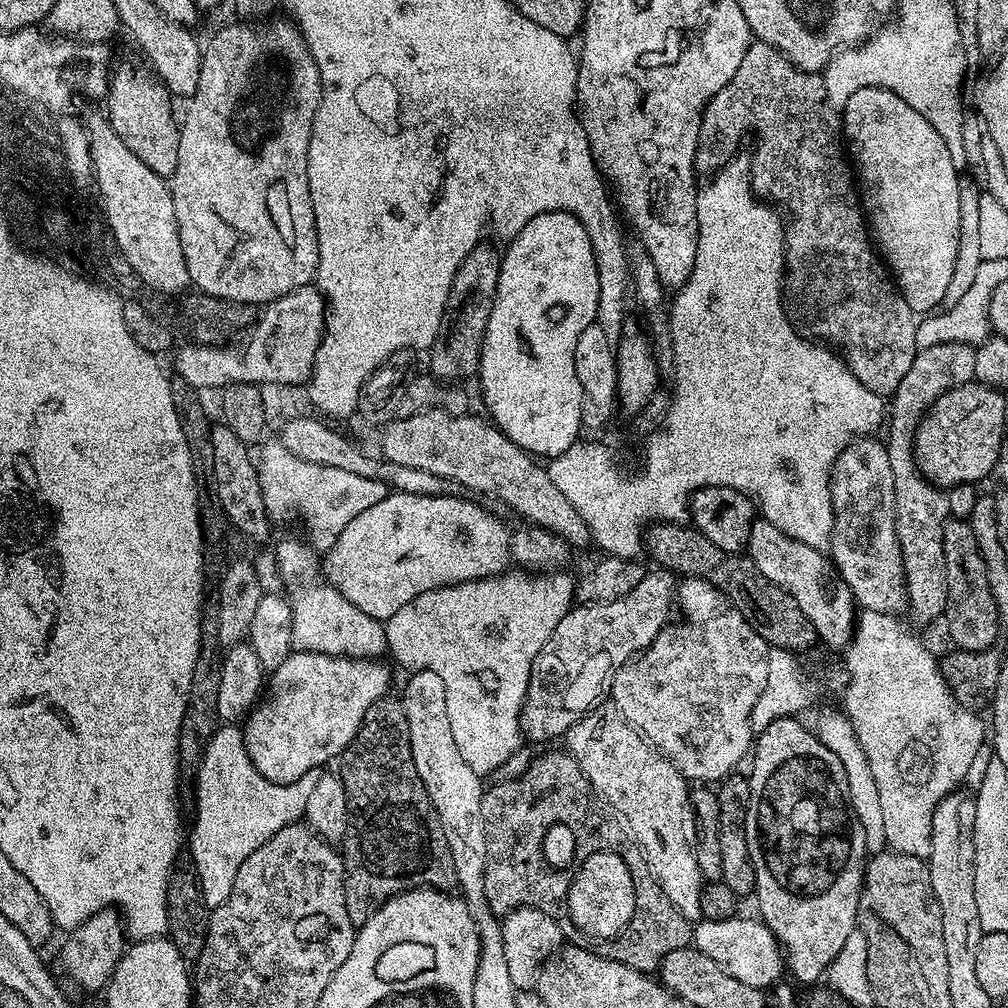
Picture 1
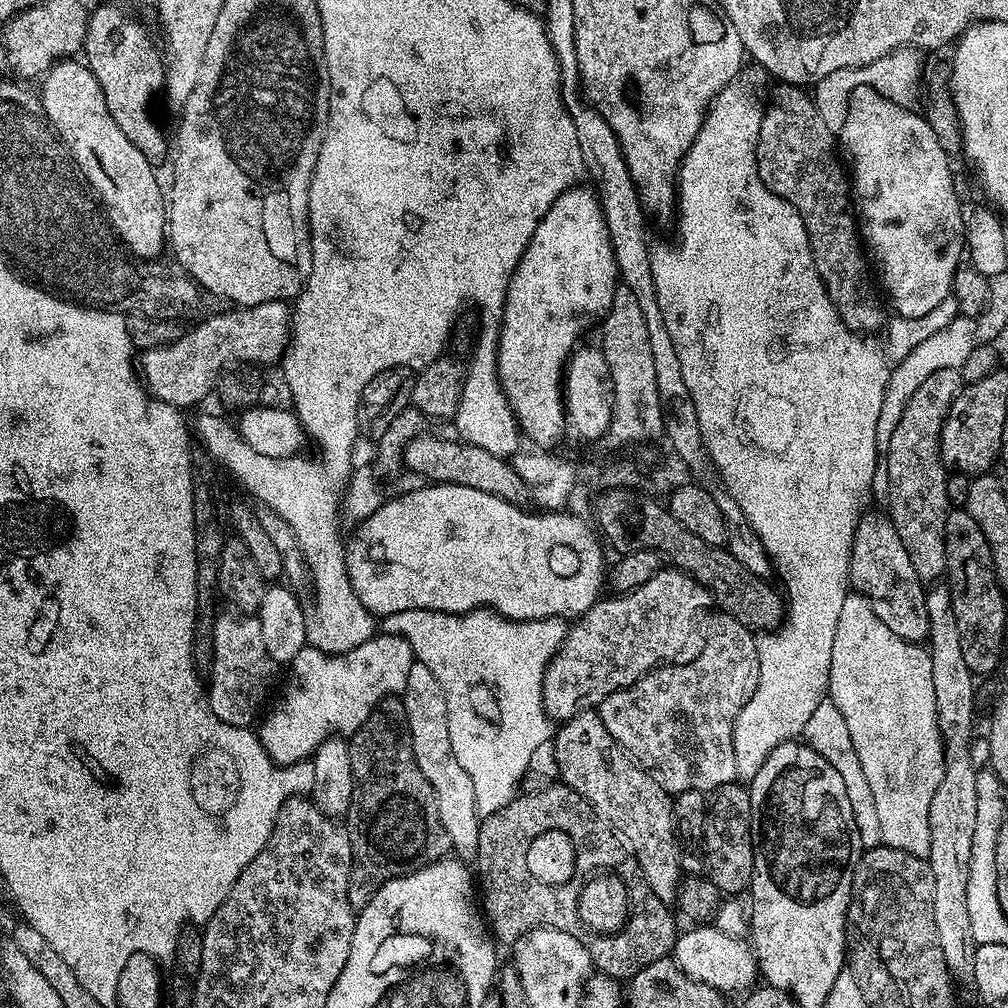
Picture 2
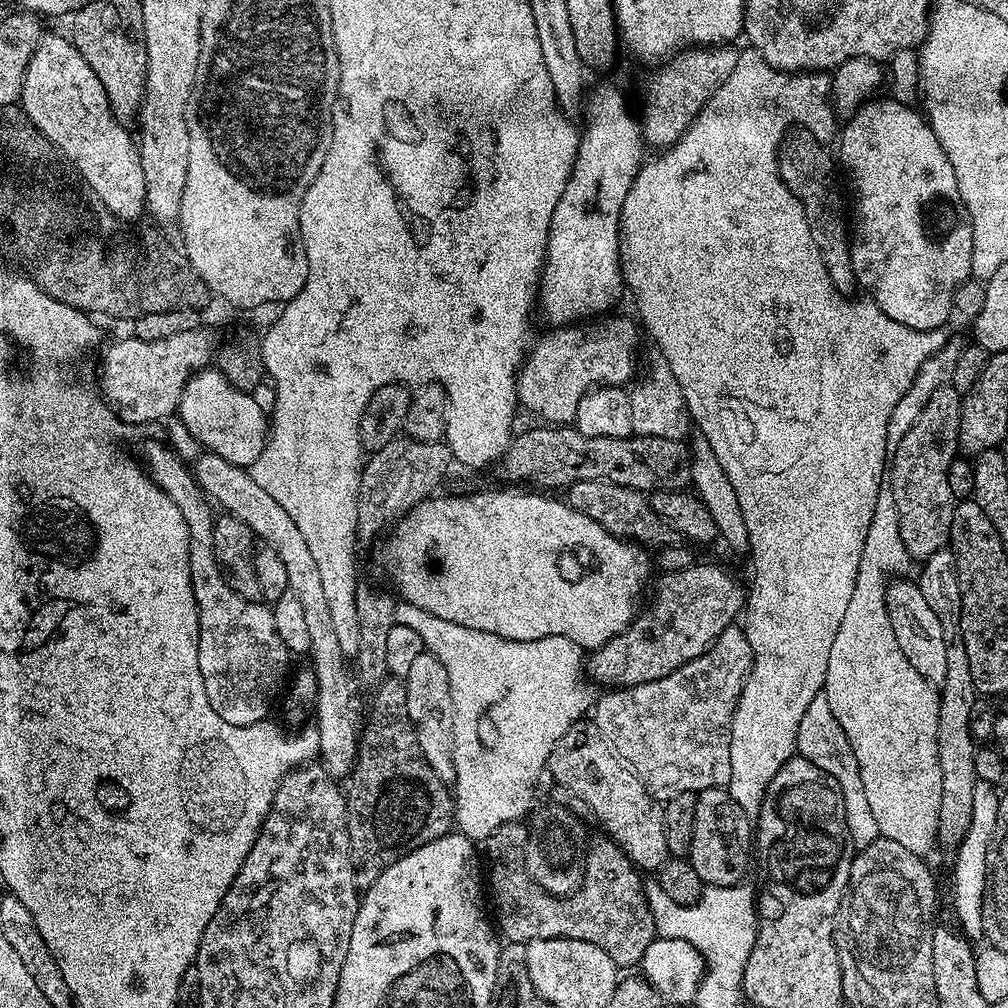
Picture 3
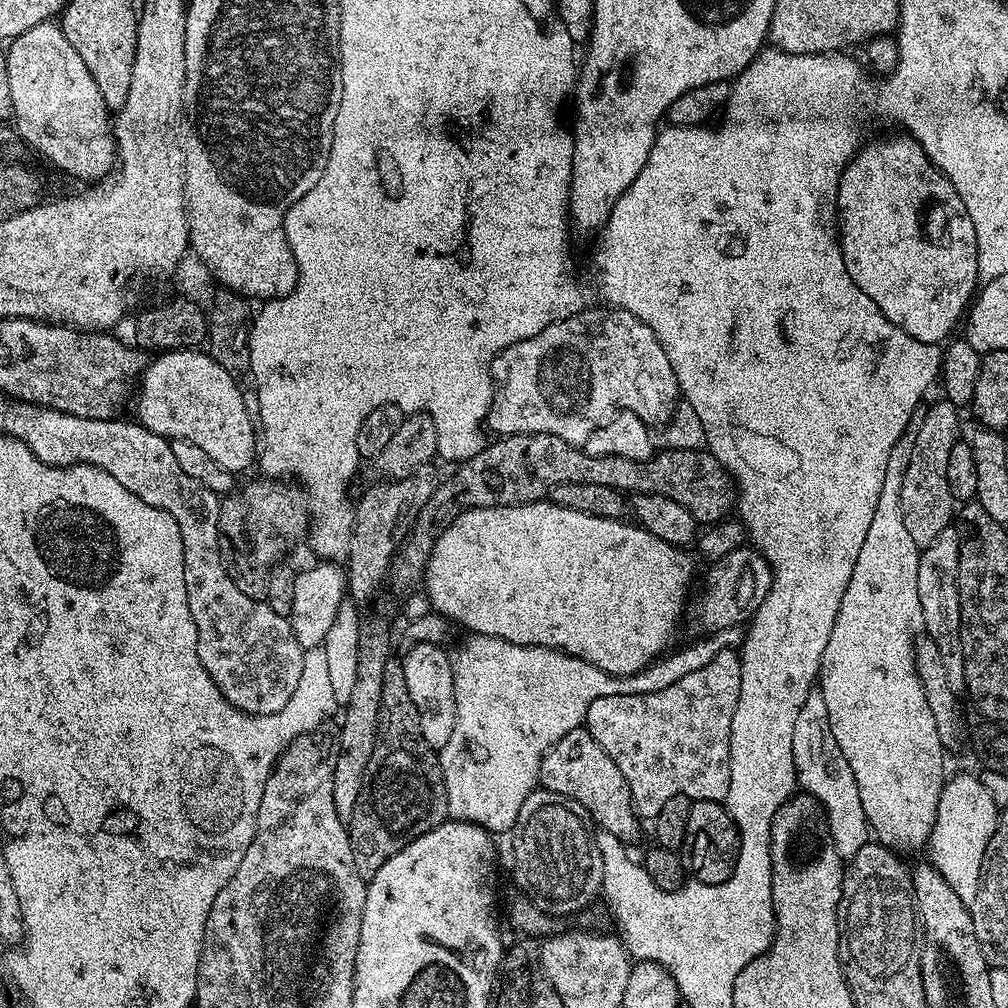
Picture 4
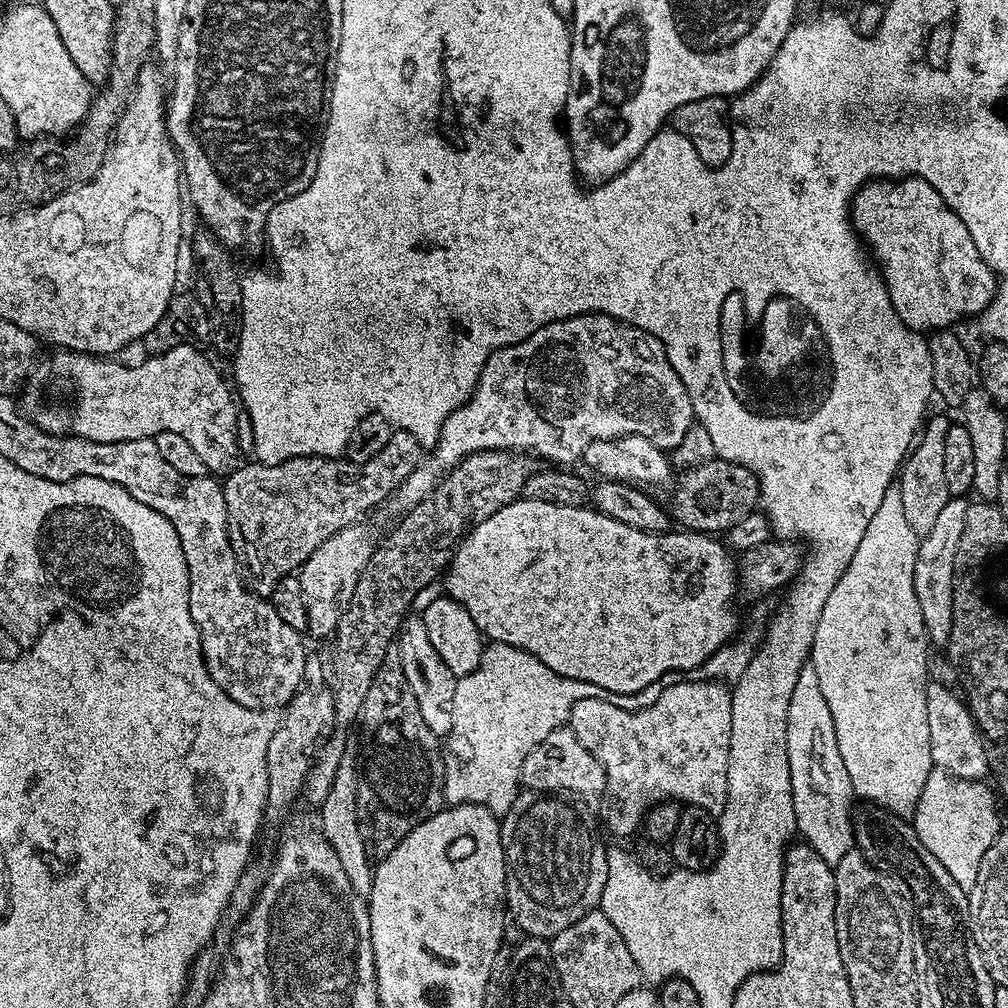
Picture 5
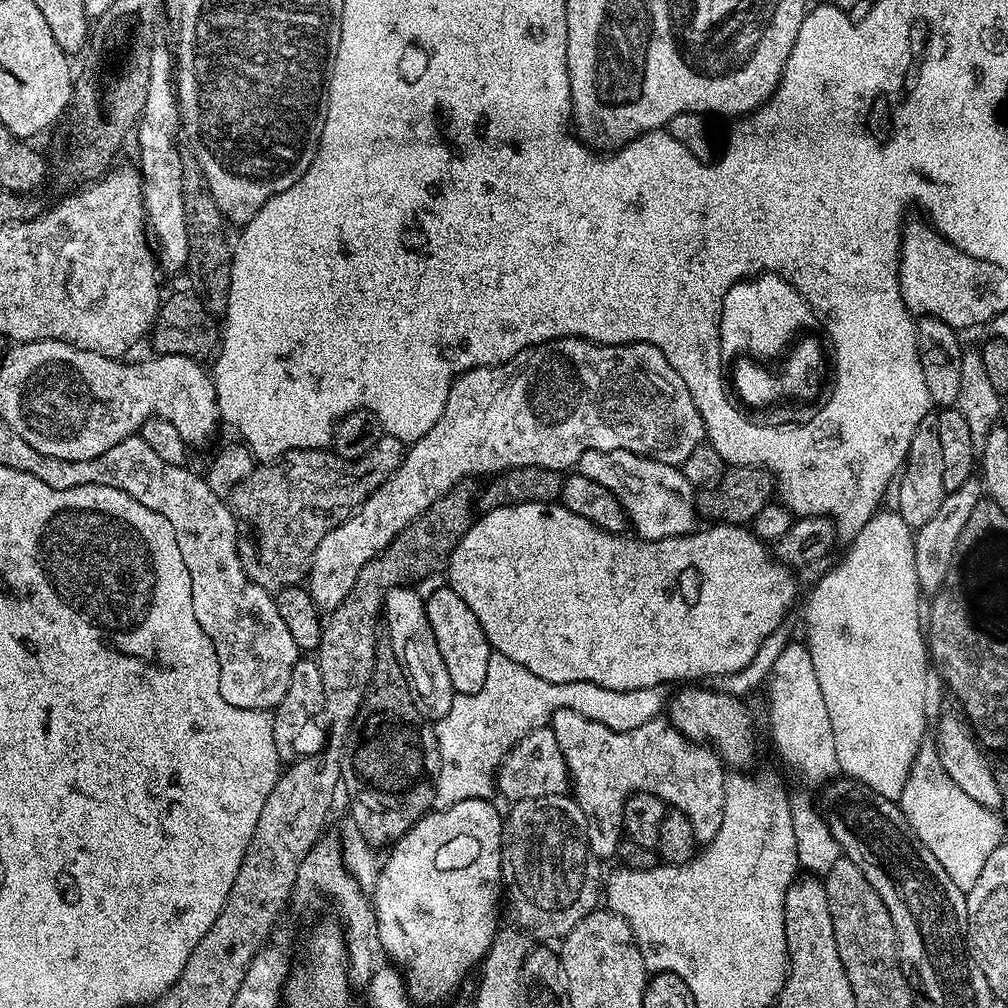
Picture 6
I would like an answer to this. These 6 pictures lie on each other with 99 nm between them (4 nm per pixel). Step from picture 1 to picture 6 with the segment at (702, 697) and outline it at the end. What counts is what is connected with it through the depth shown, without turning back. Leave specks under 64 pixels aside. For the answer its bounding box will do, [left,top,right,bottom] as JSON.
[550,709,726,858]

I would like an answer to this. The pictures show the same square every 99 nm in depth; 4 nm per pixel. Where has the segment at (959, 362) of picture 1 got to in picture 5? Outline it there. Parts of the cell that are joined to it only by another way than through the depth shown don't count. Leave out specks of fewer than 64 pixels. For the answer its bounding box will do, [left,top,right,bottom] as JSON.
[898,416,950,537]

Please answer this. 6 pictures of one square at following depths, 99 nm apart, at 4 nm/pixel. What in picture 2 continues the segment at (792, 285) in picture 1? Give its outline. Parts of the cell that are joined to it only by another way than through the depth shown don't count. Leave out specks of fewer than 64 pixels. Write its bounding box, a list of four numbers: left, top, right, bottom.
[760,83,885,334]

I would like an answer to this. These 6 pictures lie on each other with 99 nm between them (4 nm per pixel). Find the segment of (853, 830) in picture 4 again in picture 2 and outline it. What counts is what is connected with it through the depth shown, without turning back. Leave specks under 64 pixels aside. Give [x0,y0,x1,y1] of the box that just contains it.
[802,698,882,849]

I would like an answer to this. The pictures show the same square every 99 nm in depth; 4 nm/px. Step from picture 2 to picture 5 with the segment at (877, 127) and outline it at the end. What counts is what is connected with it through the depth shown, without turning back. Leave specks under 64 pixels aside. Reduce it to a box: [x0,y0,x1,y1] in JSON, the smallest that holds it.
[850,176,998,334]

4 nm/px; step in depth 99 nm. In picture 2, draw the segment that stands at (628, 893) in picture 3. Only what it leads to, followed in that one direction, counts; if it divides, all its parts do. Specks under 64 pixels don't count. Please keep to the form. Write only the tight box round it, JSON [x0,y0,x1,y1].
[474,792,678,982]

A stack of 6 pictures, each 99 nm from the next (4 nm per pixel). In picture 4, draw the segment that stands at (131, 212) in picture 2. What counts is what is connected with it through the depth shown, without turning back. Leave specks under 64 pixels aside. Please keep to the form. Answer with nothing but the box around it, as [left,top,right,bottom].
[7,23,118,182]

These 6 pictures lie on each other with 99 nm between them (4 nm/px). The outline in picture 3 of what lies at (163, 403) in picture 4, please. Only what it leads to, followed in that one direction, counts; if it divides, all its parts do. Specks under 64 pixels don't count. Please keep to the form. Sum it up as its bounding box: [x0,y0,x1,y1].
[178,367,270,468]

